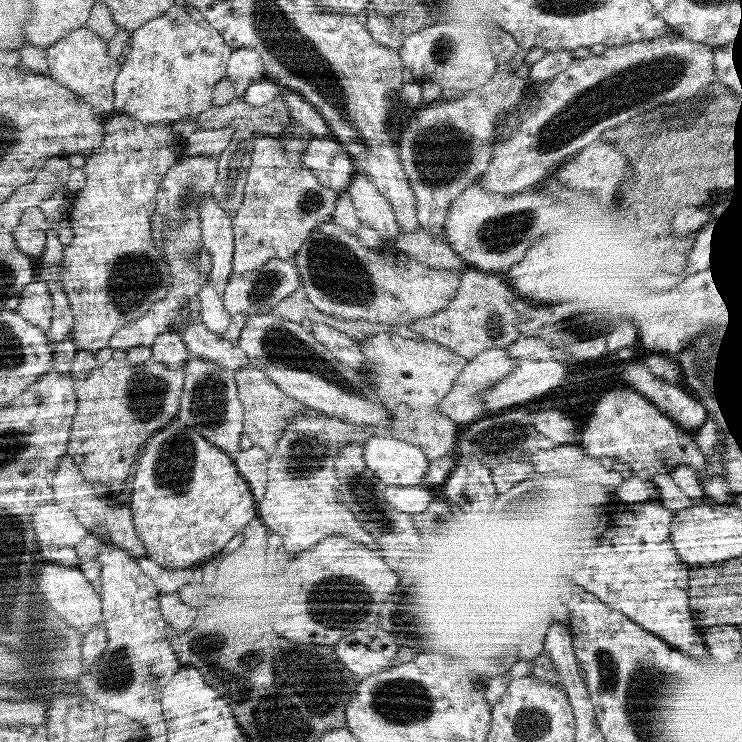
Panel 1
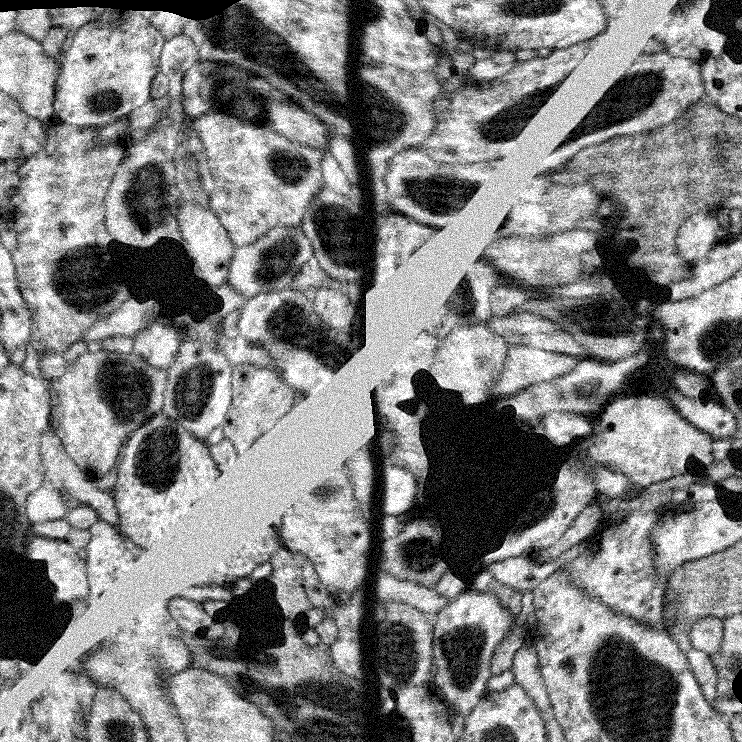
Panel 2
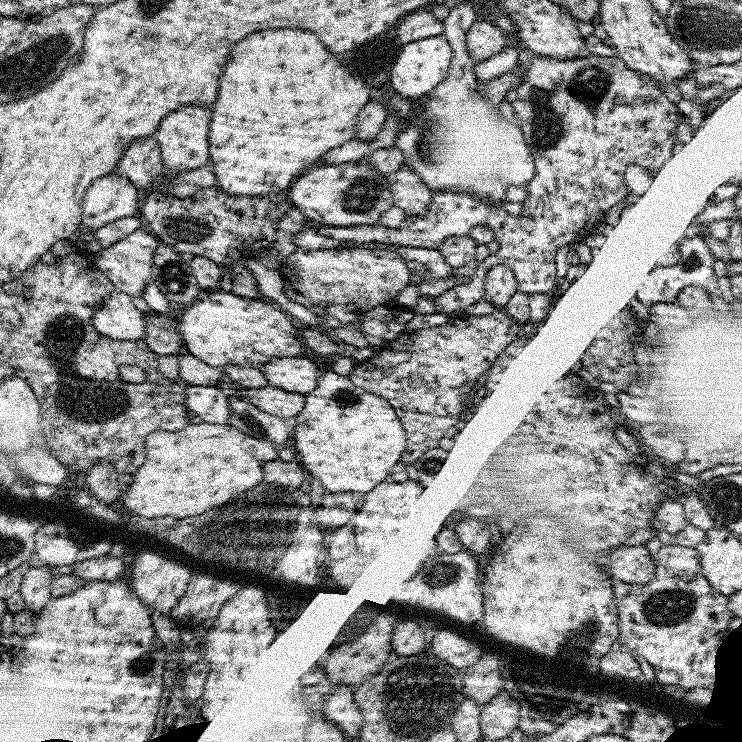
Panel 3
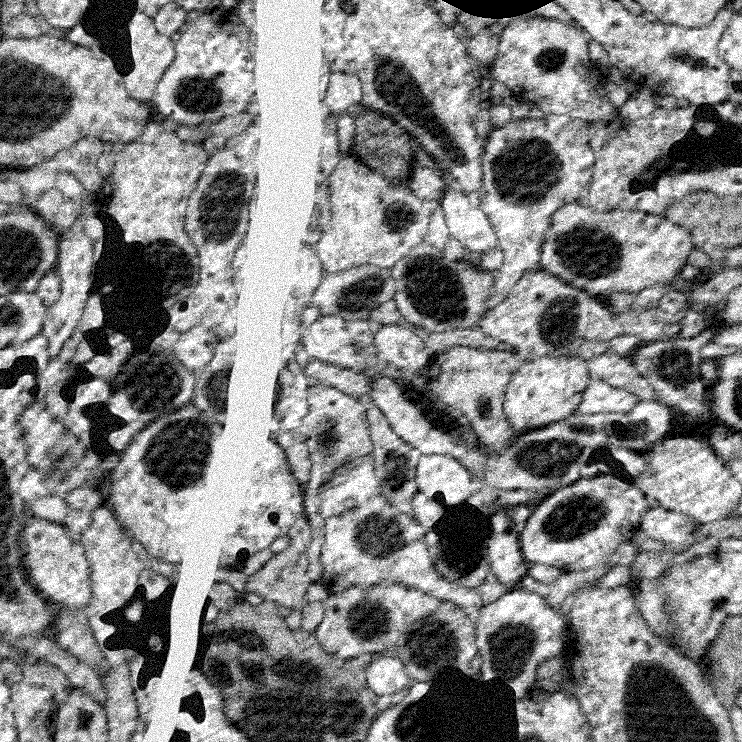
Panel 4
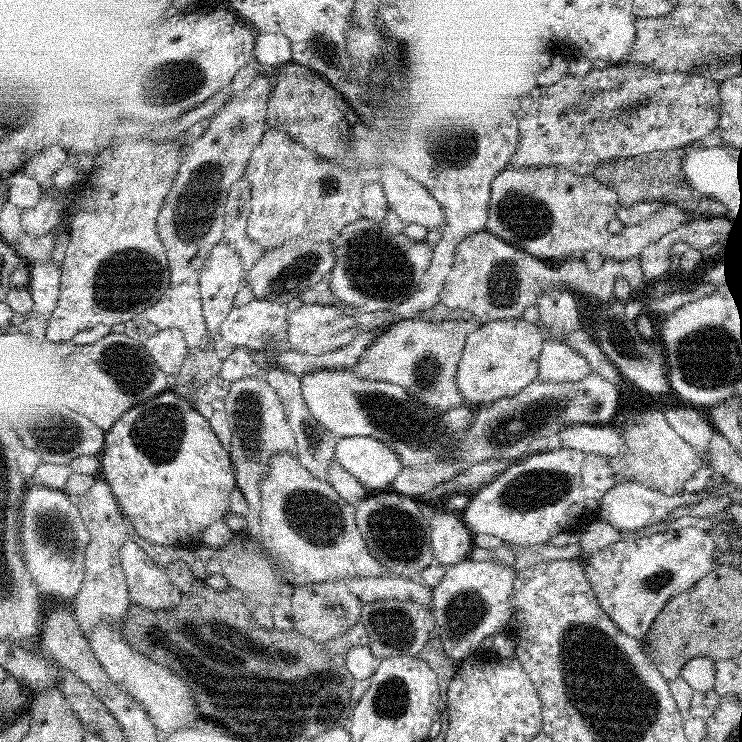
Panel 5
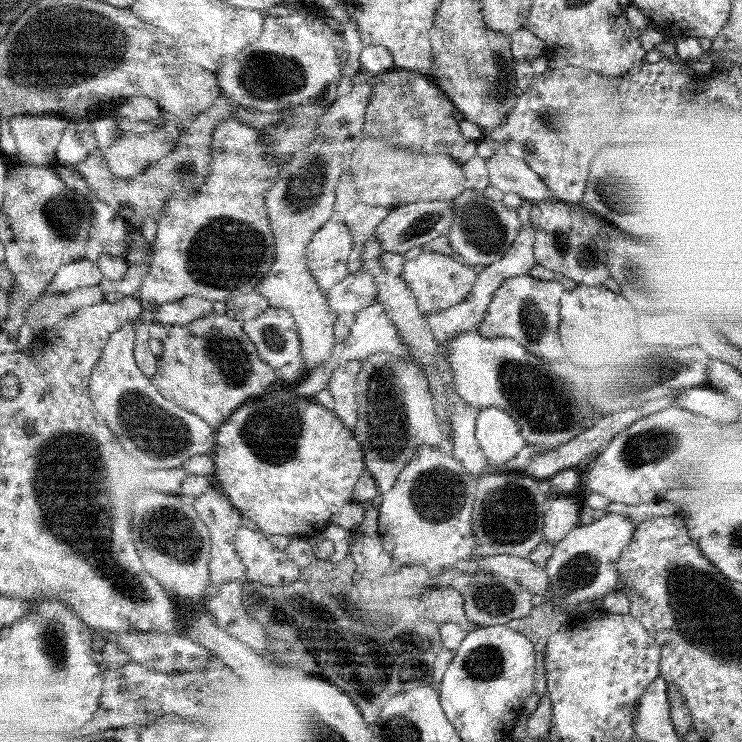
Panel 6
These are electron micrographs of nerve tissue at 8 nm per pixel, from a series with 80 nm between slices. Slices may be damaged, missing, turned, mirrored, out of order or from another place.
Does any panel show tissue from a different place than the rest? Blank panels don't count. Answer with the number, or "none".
3

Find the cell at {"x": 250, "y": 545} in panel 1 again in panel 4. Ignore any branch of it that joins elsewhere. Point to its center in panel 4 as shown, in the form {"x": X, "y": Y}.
{"x": 283, "y": 579}

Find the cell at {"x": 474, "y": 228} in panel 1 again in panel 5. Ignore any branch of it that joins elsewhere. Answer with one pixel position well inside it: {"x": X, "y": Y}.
{"x": 549, "y": 211}

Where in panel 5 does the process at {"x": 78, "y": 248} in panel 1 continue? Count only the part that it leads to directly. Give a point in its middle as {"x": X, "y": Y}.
{"x": 116, "y": 270}

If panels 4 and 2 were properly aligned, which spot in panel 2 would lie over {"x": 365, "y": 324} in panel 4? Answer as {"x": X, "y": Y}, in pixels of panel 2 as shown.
{"x": 296, "y": 291}

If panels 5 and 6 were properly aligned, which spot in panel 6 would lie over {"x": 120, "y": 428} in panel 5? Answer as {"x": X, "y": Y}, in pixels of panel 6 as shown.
{"x": 226, "y": 424}

